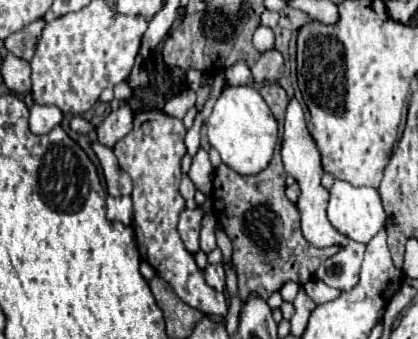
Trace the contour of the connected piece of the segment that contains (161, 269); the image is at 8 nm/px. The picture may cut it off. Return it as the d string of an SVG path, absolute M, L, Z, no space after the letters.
M143 111L135 115L133 131L115 145L113 153L121 169L129 173L133 181L133 231L141 259L151 263L151 267L171 285L181 301L199 309L201 313L227 317L225 295L205 283L203 271L199 271L195 259L191 253L187 253L177 233L179 213L185 209L185 199L179 195L181 159L187 153L183 143L185 133L187 131L181 119L173 119L163 111Z

